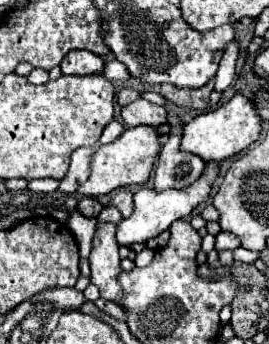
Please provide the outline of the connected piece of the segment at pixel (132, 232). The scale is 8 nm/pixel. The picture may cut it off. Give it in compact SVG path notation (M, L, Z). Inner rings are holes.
M208 164L202 178L198 182L194 182L190 188L184 190L164 190L164 192L154 192L150 188L142 188L134 194L134 212L130 218L124 218L118 222L116 228L116 242L120 246L132 246L132 244L140 244L140 242L148 242L150 238L158 236L160 232L164 232L166 228L170 228L172 222L182 220L184 216L188 216L200 202L204 202L210 194L210 186L214 182L218 174L218 166L216 164Z

